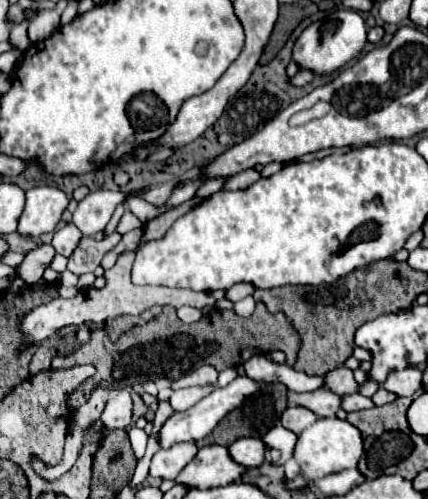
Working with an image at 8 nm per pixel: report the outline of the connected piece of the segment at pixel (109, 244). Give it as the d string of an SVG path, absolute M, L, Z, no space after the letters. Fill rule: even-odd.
M117 231L101 241L83 237L78 248L69 257L67 269L77 276L94 272L100 266L105 253L113 249L121 238L122 235Z

